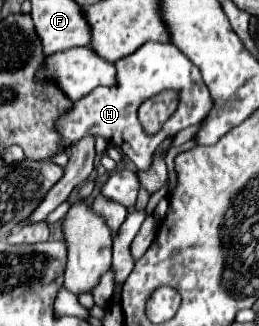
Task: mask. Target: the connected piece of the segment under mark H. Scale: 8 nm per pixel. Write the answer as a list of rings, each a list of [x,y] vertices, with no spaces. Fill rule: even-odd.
[[[144,43],[138,51],[120,59],[116,69],[118,83],[114,87],[96,87],[92,93],[84,95],[70,111],[62,115],[62,119],[56,123],[56,129],[64,147],[70,147],[74,141],[86,135],[102,135],[112,145],[120,147],[138,169],[148,169],[158,145],[166,137],[176,135],[190,125],[198,125],[204,119],[204,113],[208,113],[208,107],[212,107],[212,99],[202,81],[200,69],[172,43]],[[168,89],[178,93],[178,107],[156,135],[148,135],[138,119],[138,107],[146,99],[152,99]]]

